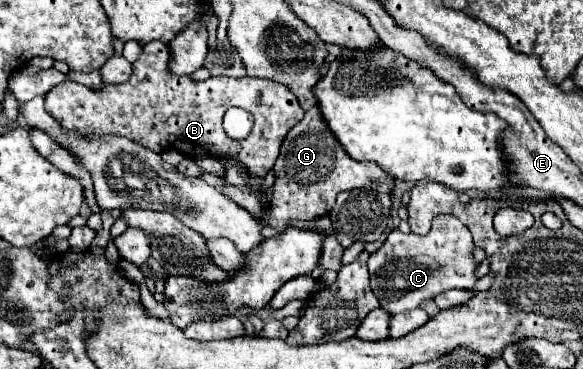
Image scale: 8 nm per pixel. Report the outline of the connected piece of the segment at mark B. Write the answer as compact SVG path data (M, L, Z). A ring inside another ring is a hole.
M150 42L142 48L140 58L132 64L134 70L132 70L130 80L126 80L124 84L116 84L116 86L104 86L102 90L90 90L78 82L60 84L58 88L50 90L46 96L46 112L66 132L76 132L86 138L98 138L98 136L110 136L110 134L126 136L128 140L134 140L136 144L148 150L154 150L158 154L162 154L164 150L178 150L190 156L192 160L202 158L202 156L234 158L240 164L244 164L244 168L252 176L264 178L272 170L278 158L278 152L280 152L280 144L286 138L288 130L294 128L304 116L304 110L298 104L296 96L286 86L274 84L266 78L244 76L244 78L208 78L204 82L194 82L188 76L170 74L168 60L170 60L168 46L162 42ZM232 106L240 106L254 116L254 128L244 140L228 138L228 134L222 128L224 112Z

